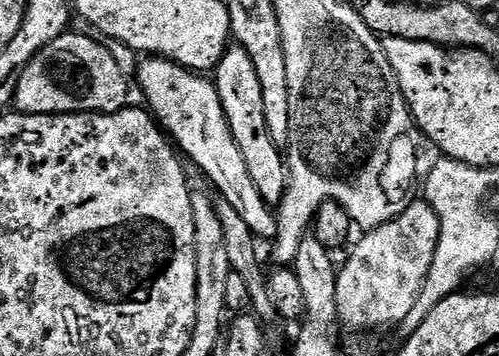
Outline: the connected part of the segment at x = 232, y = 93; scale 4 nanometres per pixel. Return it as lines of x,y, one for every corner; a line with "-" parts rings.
239,46
229,47
214,69
214,83
222,110
228,119
230,130
234,134
234,142
238,142
238,150
242,150
242,159
246,162
246,170
250,170
250,178
254,186
258,186
258,194
269,206
278,206
288,188
288,170
285,153
270,138
270,130
266,130
266,113
262,110
262,86
258,83
258,73
254,70
254,62
250,62
250,54

